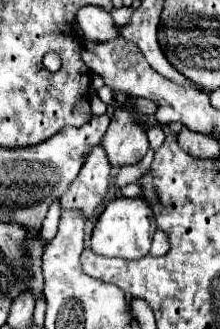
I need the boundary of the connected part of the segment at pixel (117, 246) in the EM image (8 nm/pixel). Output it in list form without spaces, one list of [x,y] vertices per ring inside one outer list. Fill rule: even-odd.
[[[139,196],[139,198],[115,198],[109,202],[99,216],[93,236],[91,236],[91,250],[99,256],[107,258],[123,258],[123,260],[139,260],[149,254],[153,234],[157,230],[155,214],[151,210],[151,204]]]

